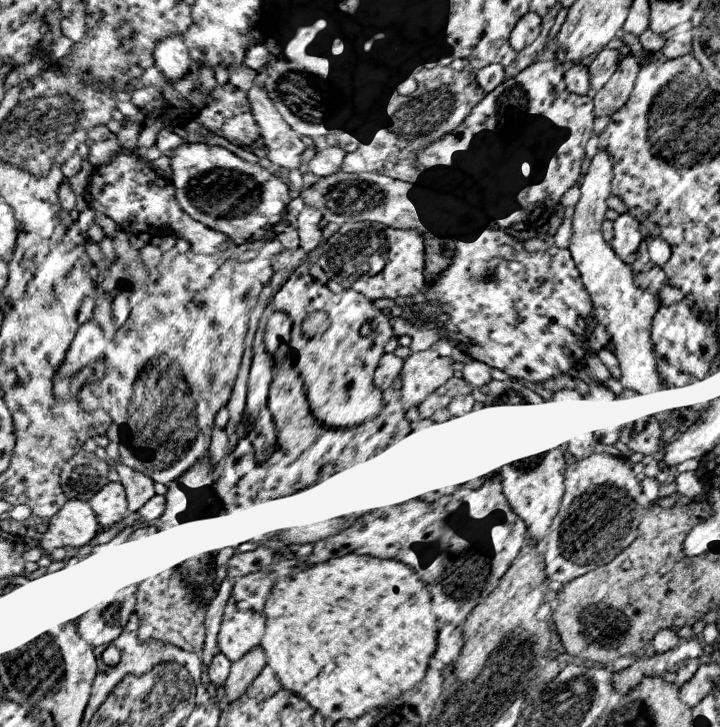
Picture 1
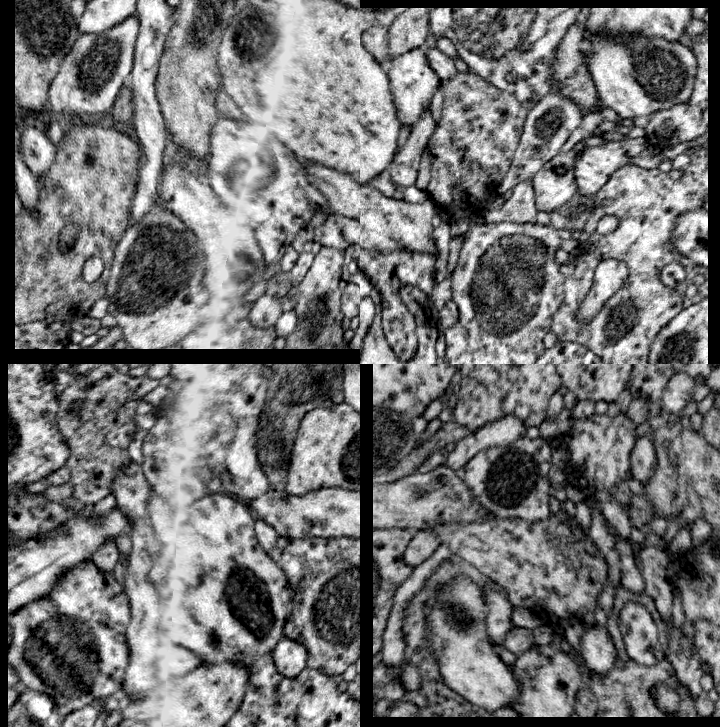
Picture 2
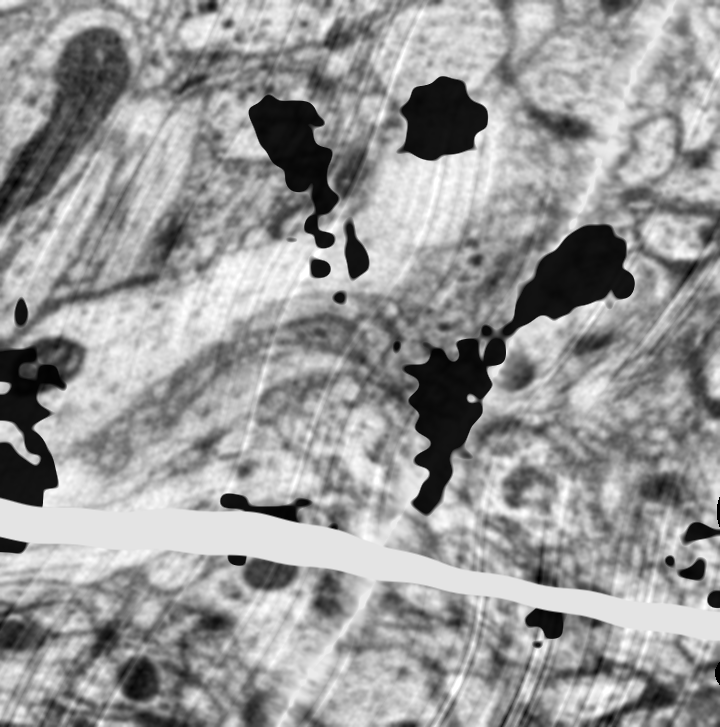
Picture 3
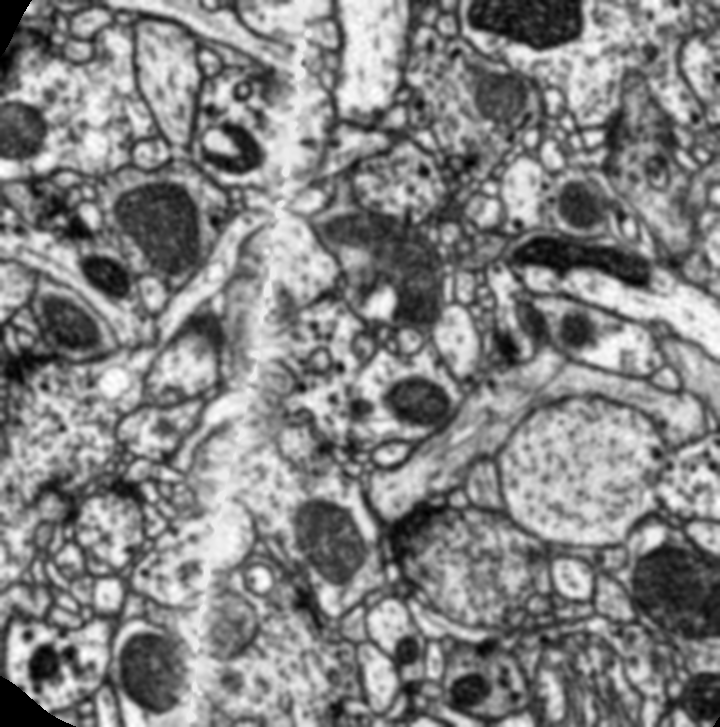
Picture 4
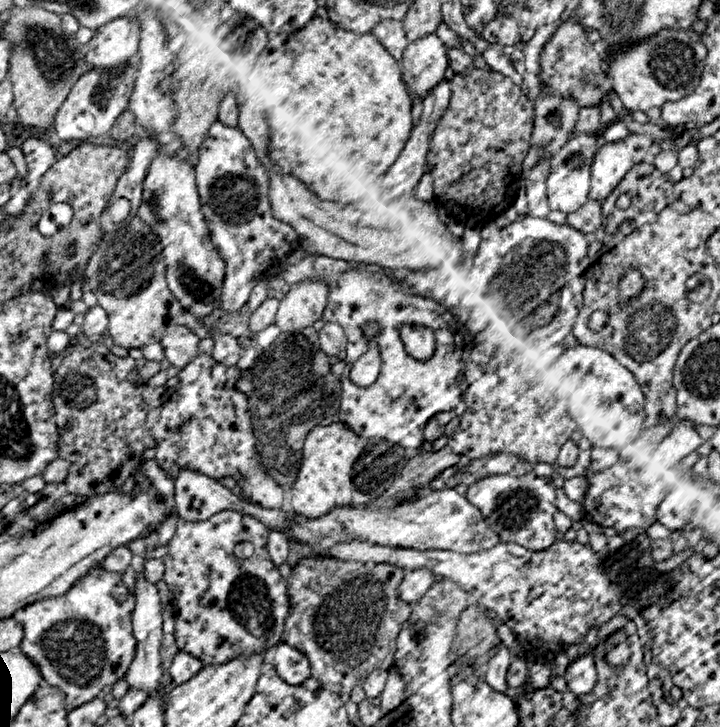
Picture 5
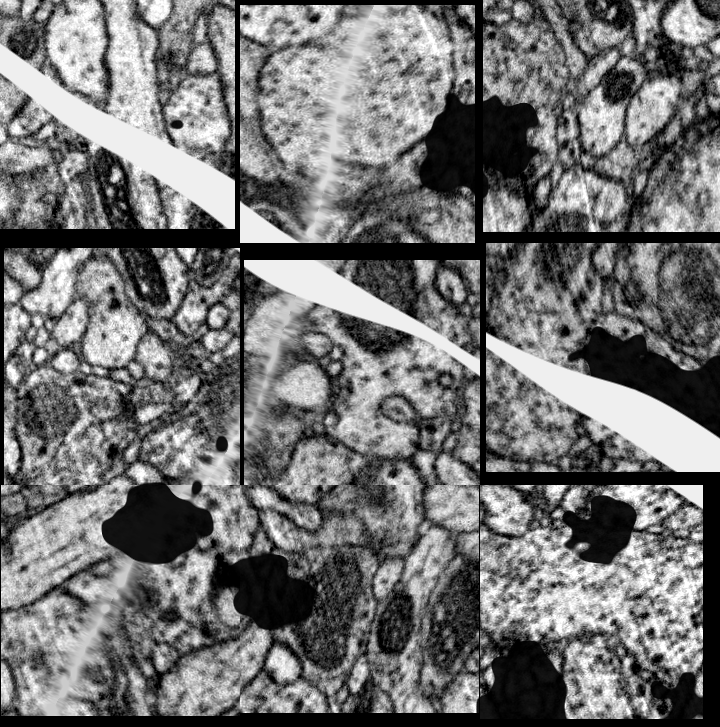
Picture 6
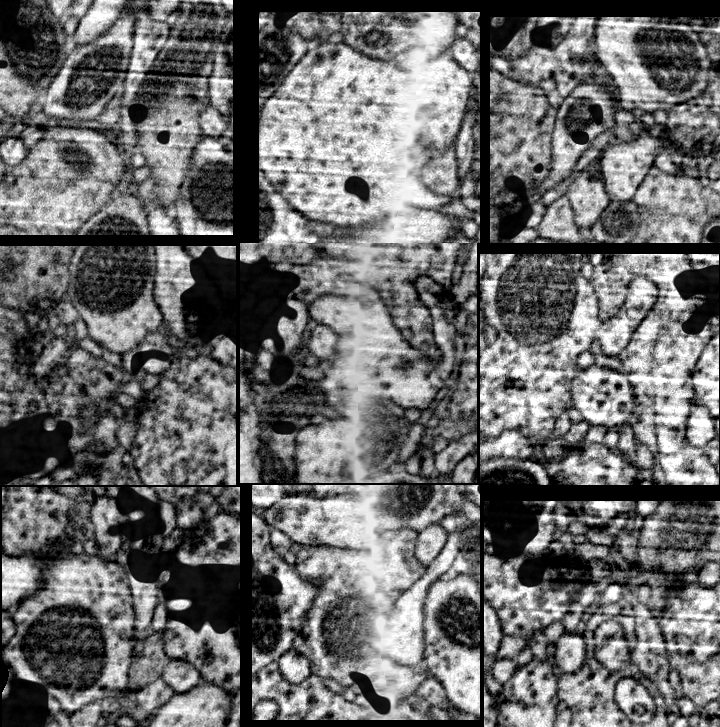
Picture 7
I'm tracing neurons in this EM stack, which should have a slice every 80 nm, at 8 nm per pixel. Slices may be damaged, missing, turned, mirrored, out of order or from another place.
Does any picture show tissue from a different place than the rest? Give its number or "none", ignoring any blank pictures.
3

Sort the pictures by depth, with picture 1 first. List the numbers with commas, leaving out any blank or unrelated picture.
1, 7, 2, 5, 4, 6

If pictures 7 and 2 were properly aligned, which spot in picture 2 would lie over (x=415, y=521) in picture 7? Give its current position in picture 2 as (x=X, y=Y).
(x=410, y=523)

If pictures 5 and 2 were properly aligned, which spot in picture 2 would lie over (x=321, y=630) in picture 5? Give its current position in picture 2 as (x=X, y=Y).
(x=317, y=618)

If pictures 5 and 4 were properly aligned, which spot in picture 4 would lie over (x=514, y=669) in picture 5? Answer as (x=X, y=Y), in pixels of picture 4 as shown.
(x=29, y=338)

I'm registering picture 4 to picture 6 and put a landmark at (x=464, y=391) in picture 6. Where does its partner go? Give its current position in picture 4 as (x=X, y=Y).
(x=306, y=424)

